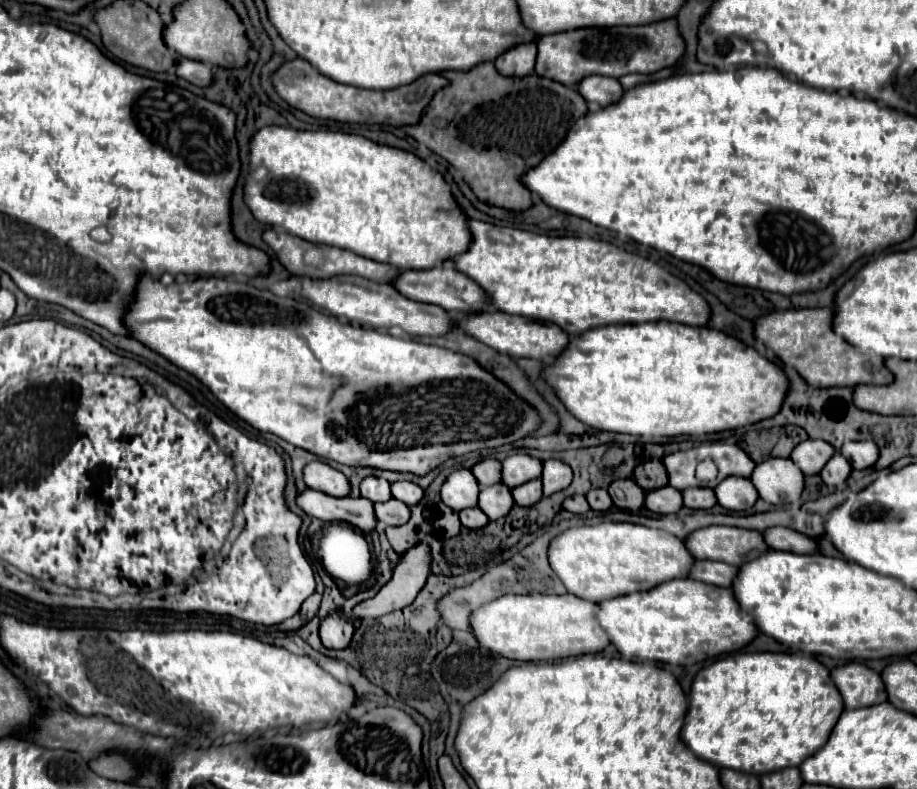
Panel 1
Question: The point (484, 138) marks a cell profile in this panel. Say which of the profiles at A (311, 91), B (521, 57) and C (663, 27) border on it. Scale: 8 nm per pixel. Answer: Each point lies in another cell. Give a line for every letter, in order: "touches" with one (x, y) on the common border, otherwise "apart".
A: touches (429, 100)
B: touches (509, 76)
C: touches (553, 79)

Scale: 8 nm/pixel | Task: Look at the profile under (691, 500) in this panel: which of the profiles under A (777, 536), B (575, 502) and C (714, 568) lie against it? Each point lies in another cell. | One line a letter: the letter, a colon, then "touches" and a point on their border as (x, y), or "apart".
A: apart
B: apart
C: apart

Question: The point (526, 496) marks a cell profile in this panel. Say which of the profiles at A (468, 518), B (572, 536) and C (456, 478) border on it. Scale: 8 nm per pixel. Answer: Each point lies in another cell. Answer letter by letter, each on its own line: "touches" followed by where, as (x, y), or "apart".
A: apart
B: apart
C: apart

